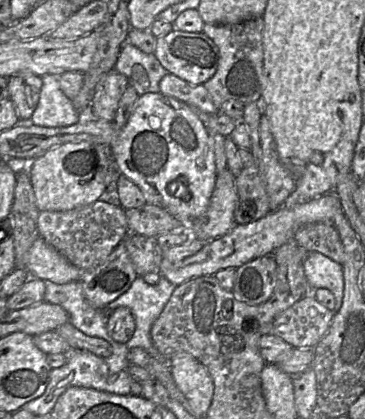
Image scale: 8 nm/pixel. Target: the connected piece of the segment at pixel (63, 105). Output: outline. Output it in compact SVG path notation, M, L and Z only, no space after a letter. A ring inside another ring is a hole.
M41 76L42 87L36 109L29 121L36 126L59 128L78 123L79 114L62 92L56 76Z

